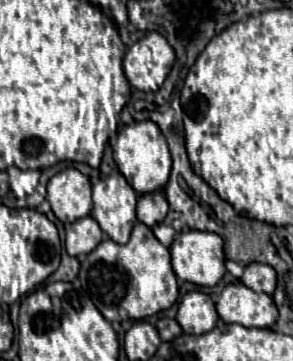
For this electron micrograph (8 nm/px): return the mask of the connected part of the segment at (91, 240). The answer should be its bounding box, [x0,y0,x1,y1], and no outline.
[66,216,102,256]

